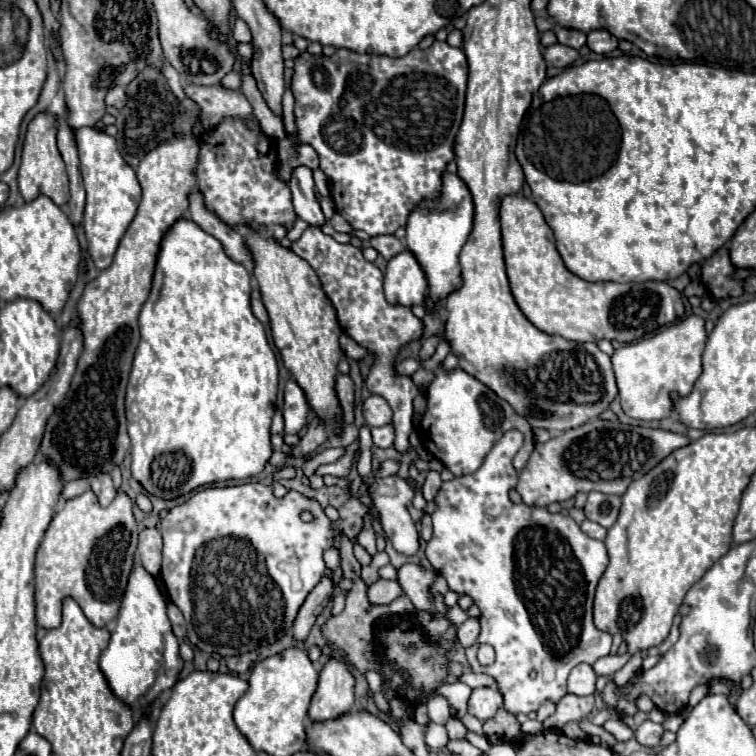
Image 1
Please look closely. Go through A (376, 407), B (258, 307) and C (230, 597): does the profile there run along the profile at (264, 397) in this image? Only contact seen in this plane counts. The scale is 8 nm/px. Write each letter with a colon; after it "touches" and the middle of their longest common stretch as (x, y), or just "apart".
A: apart
B: touches (252, 310)
C: touches (202, 487)

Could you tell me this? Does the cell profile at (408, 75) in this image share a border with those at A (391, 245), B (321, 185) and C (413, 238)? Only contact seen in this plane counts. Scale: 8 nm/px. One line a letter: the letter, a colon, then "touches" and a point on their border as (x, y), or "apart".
A: touches (382, 234)
B: touches (327, 179)
C: touches (427, 199)

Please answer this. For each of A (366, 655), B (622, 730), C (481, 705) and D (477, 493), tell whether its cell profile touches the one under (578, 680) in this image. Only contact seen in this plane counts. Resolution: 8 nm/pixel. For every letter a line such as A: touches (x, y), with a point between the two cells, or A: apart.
A: apart
B: apart
C: apart
D: touches (571, 670)

